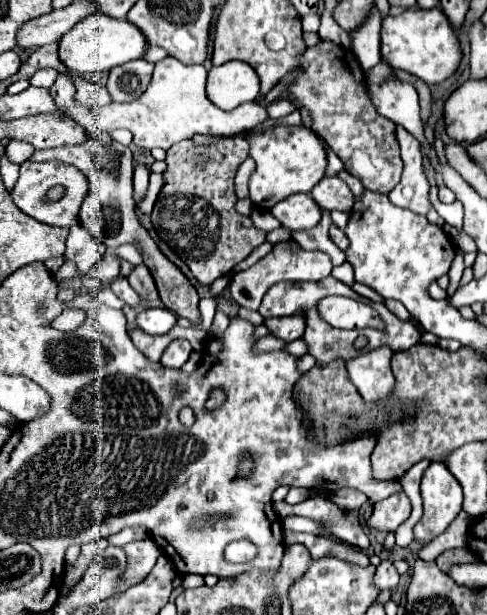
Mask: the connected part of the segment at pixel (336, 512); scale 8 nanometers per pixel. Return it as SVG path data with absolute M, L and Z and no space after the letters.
M311 497L303 503L297 503L297 505L289 505L285 501L279 501L279 503L273 503L273 507L279 517L301 515L301 517L313 519L313 521L325 525L327 535L333 535L351 547L357 547L363 551L369 549L369 537L365 535L361 523L359 523L357 509L347 511L325 497Z

